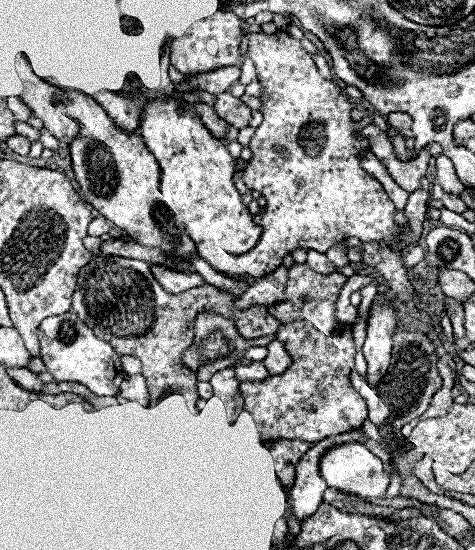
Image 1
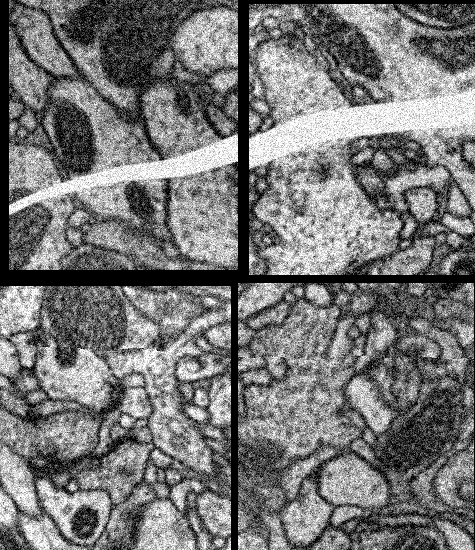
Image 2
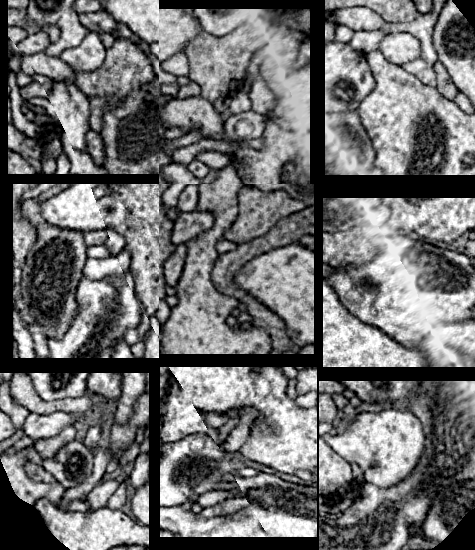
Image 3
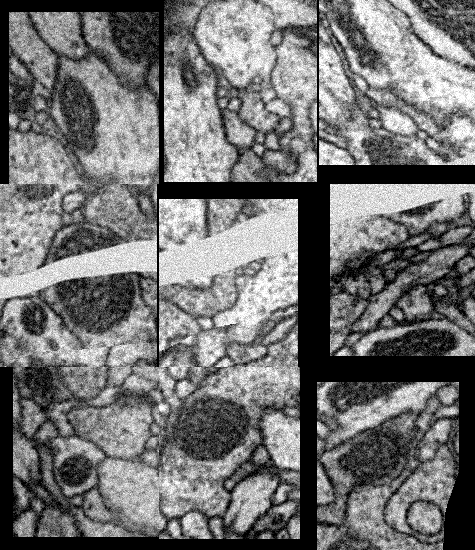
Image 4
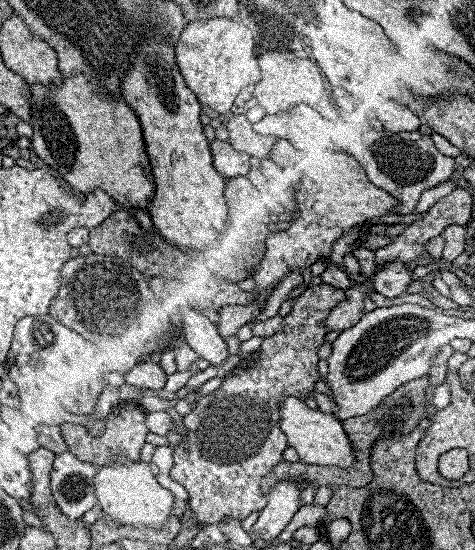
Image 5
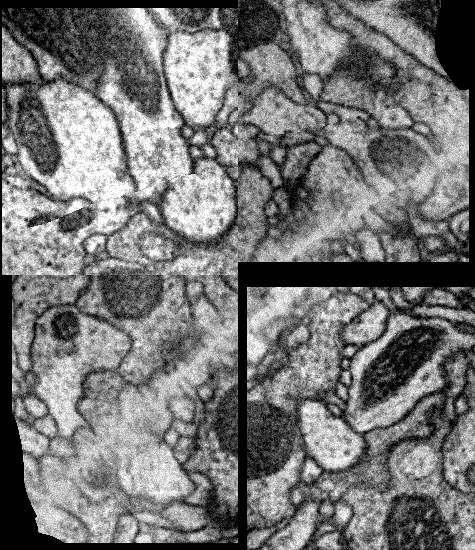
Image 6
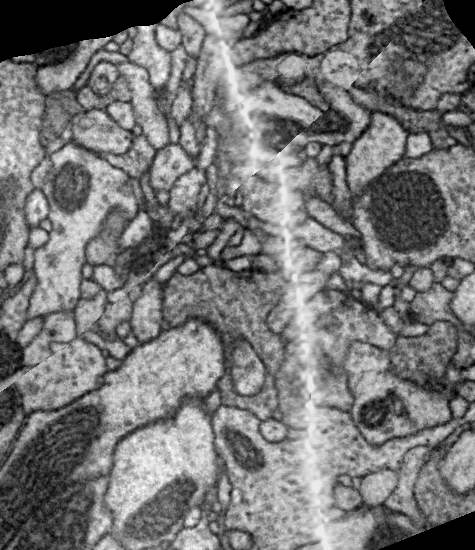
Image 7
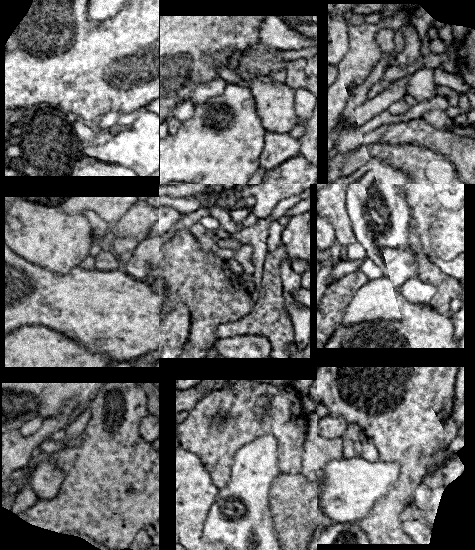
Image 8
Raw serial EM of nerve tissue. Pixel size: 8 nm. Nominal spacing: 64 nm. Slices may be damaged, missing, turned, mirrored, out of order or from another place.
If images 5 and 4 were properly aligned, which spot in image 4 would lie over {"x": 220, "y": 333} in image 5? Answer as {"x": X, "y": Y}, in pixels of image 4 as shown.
{"x": 202, "y": 360}

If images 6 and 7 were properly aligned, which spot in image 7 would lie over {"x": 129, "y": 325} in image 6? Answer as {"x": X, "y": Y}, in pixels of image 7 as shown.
{"x": 344, "y": 352}

